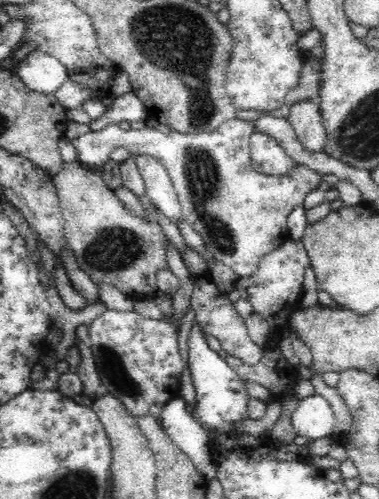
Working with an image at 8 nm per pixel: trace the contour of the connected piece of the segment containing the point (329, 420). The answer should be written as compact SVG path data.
M313 394L305 400L299 400L297 410L293 412L293 428L297 436L319 440L329 438L335 426L335 412L327 398Z

